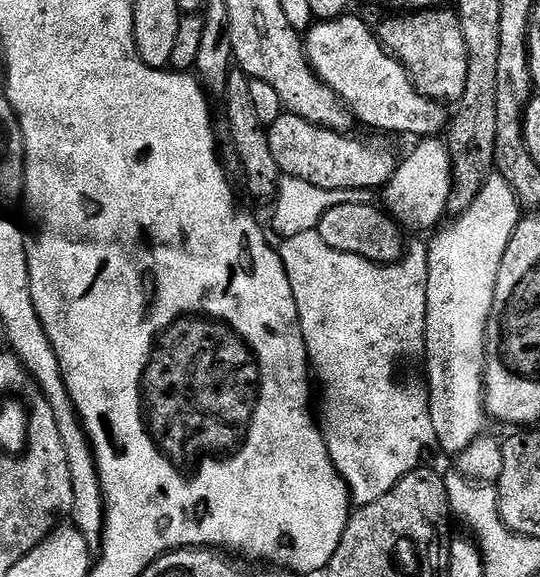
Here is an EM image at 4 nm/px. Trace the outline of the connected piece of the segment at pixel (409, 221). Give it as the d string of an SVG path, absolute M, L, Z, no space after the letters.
M439 137L419 139L408 155L399 159L394 176L383 187L383 209L387 210L405 231L435 231L445 221L448 196L452 190L452 164L448 147Z

